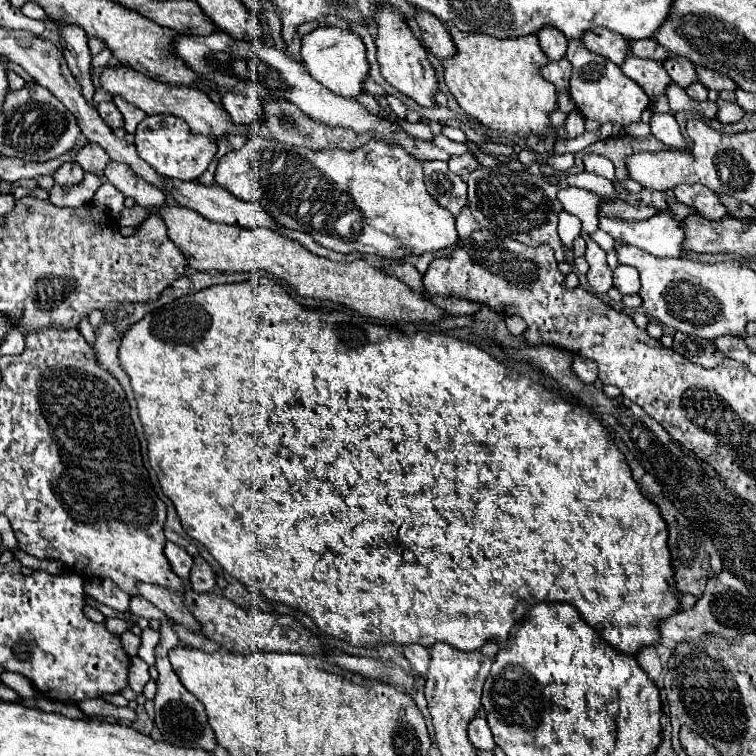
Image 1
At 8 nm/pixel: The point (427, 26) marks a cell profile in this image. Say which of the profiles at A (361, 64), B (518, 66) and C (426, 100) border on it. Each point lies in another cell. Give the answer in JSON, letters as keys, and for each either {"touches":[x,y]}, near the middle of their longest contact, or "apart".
{"A":"apart","B":{"touches":[452,42]},"C":{"touches":[421,41]}}

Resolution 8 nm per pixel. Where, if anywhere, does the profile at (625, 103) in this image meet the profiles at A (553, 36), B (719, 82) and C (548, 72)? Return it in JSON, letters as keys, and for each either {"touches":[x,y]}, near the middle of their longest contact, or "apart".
{"A":{"touches":[566,47]},"B":"apart","C":{"touches":[570,72]}}

